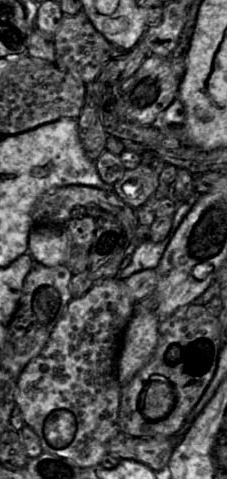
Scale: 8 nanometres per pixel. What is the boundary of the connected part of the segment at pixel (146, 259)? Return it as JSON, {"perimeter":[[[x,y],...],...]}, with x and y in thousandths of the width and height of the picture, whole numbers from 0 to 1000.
{"perimeter":[[[753,482],[714,503],[674,505],[661,499],[634,503],[577,528],[573,551],[533,564],[515,578],[551,585],[581,572],[639,562],[687,562],[718,528],[775,482]]]}

